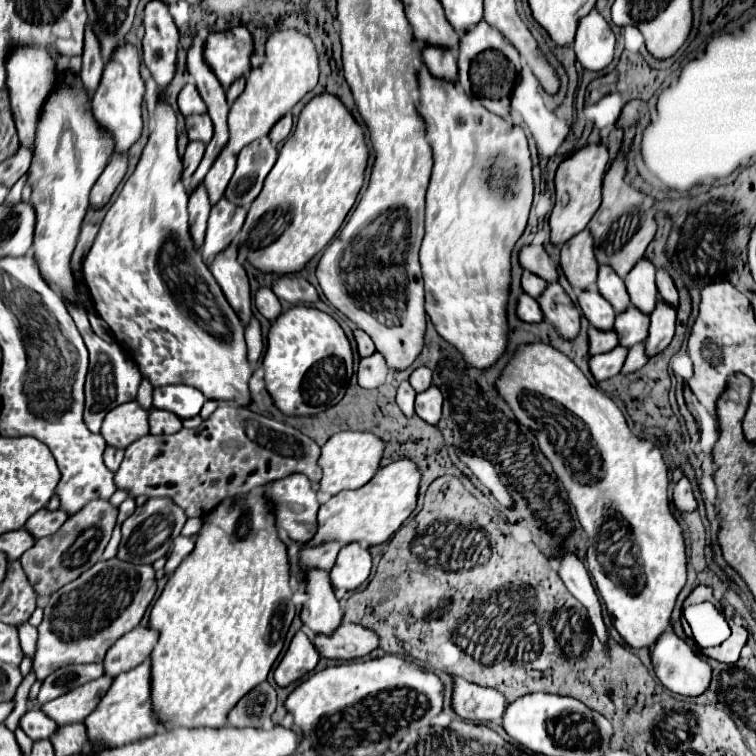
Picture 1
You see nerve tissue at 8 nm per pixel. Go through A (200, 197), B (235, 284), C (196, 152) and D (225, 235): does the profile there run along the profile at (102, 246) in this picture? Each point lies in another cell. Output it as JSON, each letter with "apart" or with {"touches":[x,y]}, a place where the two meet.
{"A":{"touches":[188,226]},"B":{"touches":[226,298]},"C":{"touches":[182,170]},"D":{"touches":[202,260]}}

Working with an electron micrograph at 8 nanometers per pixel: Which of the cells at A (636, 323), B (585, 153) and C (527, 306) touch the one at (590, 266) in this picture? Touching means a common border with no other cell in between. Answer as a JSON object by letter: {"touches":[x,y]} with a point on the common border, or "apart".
{"A":"apart","B":{"touches":[572,237]},"C":"apart"}

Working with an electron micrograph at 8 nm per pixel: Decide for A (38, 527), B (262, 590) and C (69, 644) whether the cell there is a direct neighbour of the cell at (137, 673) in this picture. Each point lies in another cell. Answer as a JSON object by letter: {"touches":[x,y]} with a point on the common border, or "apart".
{"A":"apart","B":{"touches":[149,695]},"C":"apart"}

